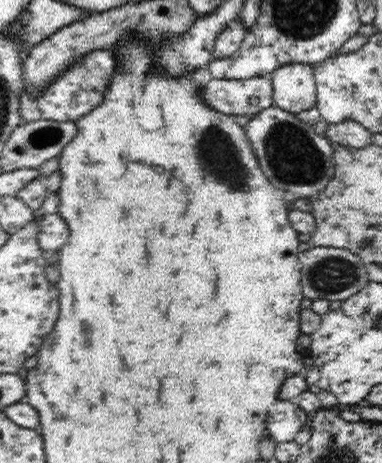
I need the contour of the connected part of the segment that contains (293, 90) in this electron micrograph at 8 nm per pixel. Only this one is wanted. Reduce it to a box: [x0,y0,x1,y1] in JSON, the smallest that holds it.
[268,61,316,114]

